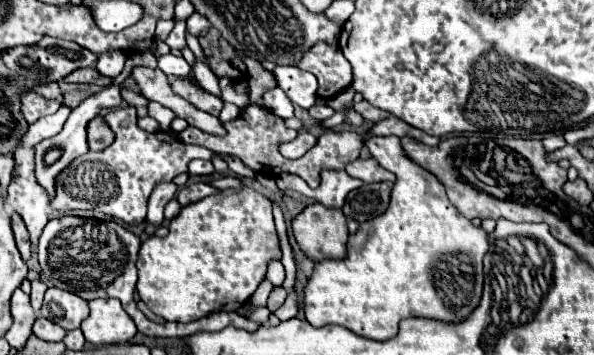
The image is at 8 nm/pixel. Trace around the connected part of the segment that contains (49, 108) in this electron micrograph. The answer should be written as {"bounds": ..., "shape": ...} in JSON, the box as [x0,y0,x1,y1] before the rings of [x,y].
{"bounds":[22,93,60,123],"shape":[[[28,93],[28,95],[22,97],[22,113],[24,113],[28,123],[34,123],[34,121],[38,121],[44,115],[56,113],[58,107],[60,105],[56,101],[46,101],[42,97],[36,97],[34,93]]]}

